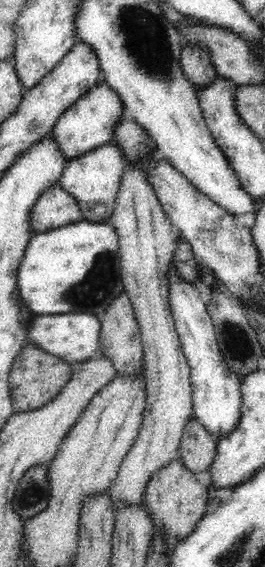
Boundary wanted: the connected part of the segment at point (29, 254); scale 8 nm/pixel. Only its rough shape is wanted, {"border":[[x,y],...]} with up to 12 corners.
{"border":[[108,221],[34,233],[16,271],[34,315],[125,292]]}

